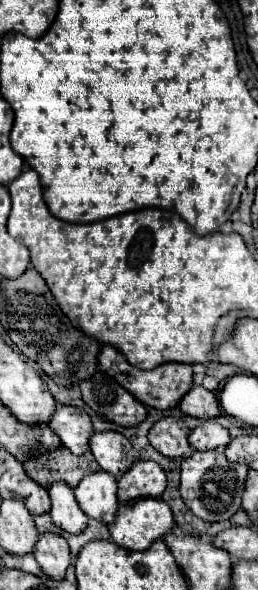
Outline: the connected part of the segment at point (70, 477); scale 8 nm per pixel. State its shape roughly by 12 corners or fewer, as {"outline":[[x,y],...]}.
{"outline":[[66,446],[26,460],[24,470],[44,488],[56,480],[76,488],[98,470],[90,450]]}

